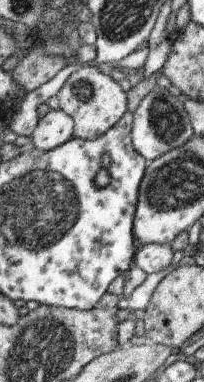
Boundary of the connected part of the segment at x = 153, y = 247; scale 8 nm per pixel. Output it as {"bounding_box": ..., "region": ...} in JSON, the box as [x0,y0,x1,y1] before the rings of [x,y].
{"bounding_box":[132,243,177,275],"region":[[[150,243],[141,245],[132,257],[132,266],[136,273],[144,275],[160,272],[170,266],[177,258],[169,245]]]}

